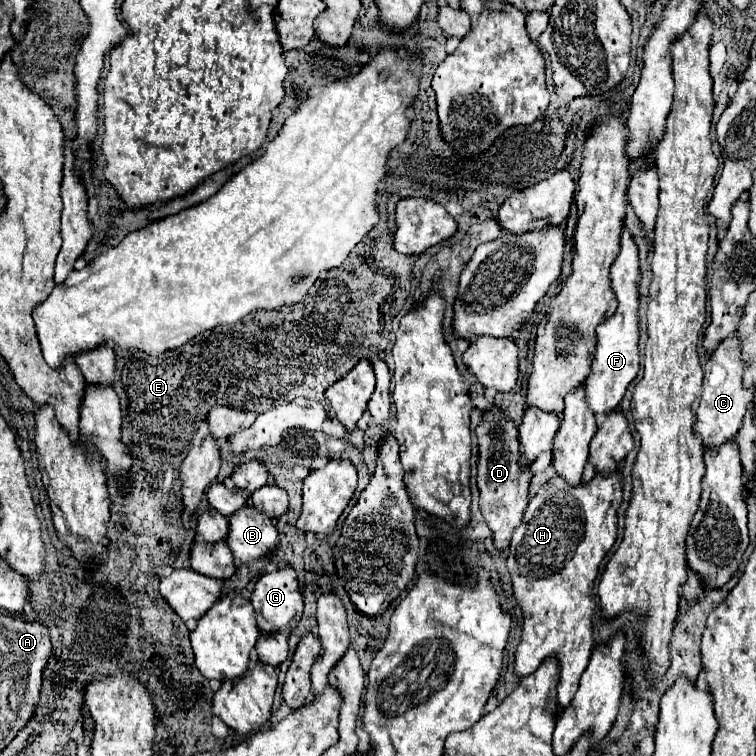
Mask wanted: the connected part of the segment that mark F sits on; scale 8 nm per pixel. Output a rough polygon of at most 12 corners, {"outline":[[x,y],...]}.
{"outline":[[622,230],[612,264],[618,310],[596,328],[584,382],[594,414],[616,410],[636,378],[638,250]]}

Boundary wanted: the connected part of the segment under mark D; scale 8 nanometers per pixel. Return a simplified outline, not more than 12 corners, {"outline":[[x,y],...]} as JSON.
{"outline":[[492,406],[480,442],[480,510],[498,550],[528,506],[516,424]]}

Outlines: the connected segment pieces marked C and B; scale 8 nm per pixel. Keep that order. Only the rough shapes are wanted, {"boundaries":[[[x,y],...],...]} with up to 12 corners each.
{"boundaries":[[[736,336],[704,364],[694,434],[704,448],[740,430],[754,388],[742,388]],[[260,510],[230,516],[226,544],[240,562],[274,552],[278,530]]]}

